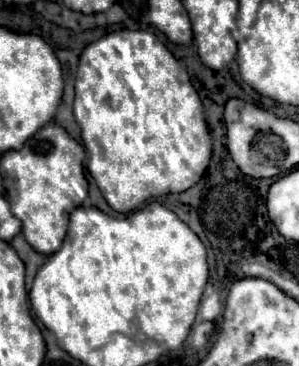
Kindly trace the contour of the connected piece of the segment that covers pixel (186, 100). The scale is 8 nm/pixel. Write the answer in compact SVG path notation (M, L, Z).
M123 28L85 46L79 58L79 76L75 80L73 114L81 128L83 146L89 158L87 170L115 212L125 214L141 206L147 198L185 192L201 180L209 166L211 134L199 94L191 86L187 70L153 32Z

